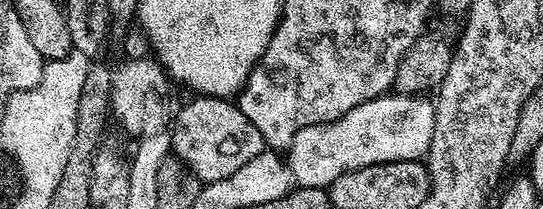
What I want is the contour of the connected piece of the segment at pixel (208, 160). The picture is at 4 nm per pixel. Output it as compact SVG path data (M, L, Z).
M203 95L191 99L193 101L186 102L177 113L175 110L170 125L171 152L188 164L201 183L226 179L226 175L234 175L238 167L265 152L266 146L258 127L254 127L254 123L250 123L231 100Z

